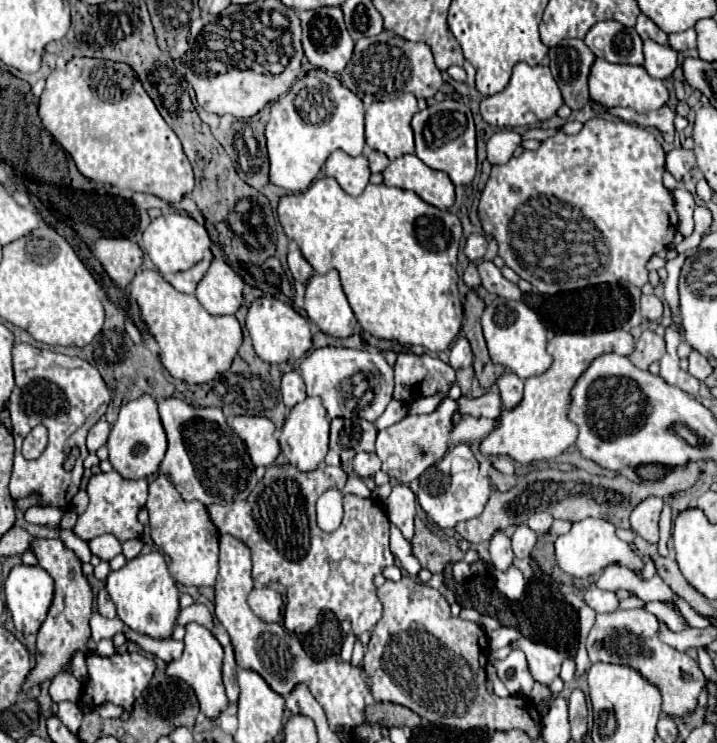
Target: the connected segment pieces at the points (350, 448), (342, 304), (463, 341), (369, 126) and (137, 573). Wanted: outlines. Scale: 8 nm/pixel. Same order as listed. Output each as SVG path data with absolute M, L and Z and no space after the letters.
M332 419L330 421L330 449L334 449L344 463L360 451L372 453L376 441L376 427L364 419Z
M328 271L326 275L314 273L308 281L304 301L308 319L322 333L336 339L346 339L354 335L356 317L352 313L352 307L348 305L336 271Z
M460 335L450 347L450 365L454 369L462 369L462 367L470 367L472 361L474 361L474 355L472 355L470 343L464 335Z
M406 93L396 101L376 101L366 109L366 143L398 159L400 155L414 153L414 133L410 127L412 115L418 111L416 97Z
M158 551L142 553L128 561L122 569L110 571L106 579L106 591L110 593L118 617L136 633L152 639L170 639L180 613L180 595L174 579L168 573L166 561Z

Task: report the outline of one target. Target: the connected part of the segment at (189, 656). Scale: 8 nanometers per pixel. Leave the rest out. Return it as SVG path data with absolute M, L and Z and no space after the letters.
M198 623L186 625L184 643L186 643L186 647L184 647L182 657L166 667L166 675L186 681L198 697L200 711L208 719L216 719L228 707L228 697L224 693L224 685L222 685L222 657L224 657L222 645L216 641L216 637L212 637L212 633L208 629L204 629Z

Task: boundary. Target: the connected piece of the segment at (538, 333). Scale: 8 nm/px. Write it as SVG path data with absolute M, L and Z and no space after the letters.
M496 297L484 309L482 329L490 351L490 359L516 373L520 379L542 375L552 365L552 357L546 353L546 327L538 319L538 315L522 301L508 301Z

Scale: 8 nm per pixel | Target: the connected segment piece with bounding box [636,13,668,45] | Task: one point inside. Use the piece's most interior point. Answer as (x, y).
(647, 29)

